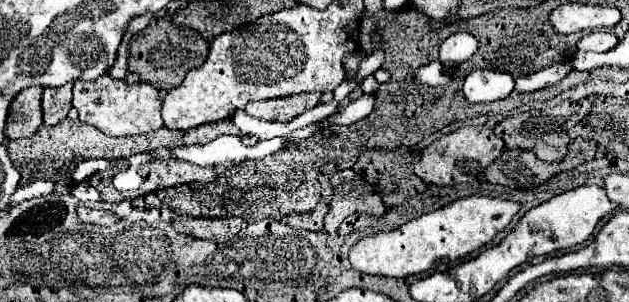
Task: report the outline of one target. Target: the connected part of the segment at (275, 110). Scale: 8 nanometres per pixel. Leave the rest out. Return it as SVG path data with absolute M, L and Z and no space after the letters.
M299 93L289 97L253 101L245 107L245 113L263 121L289 121L295 115L315 107L319 103L321 93Z

